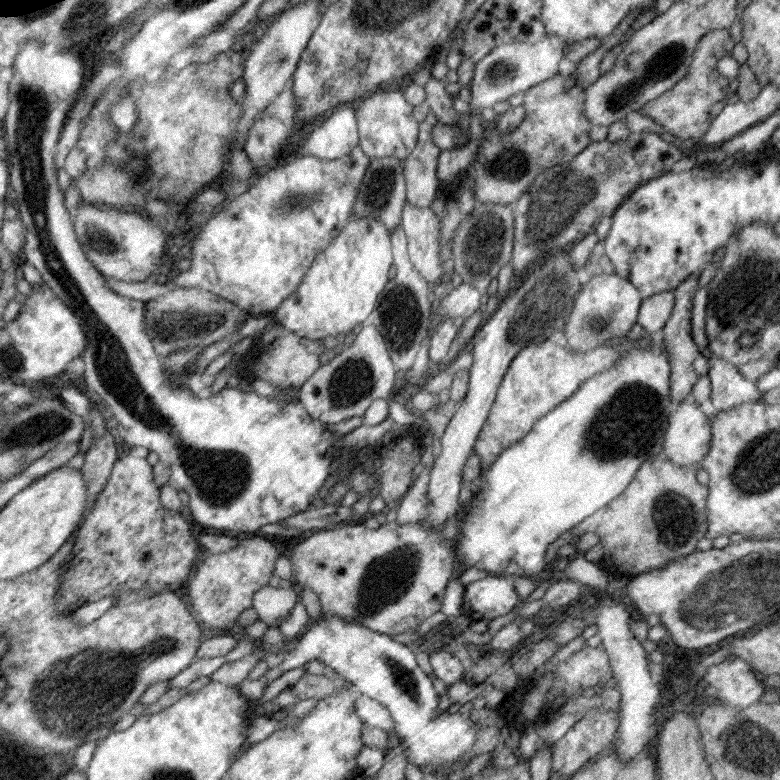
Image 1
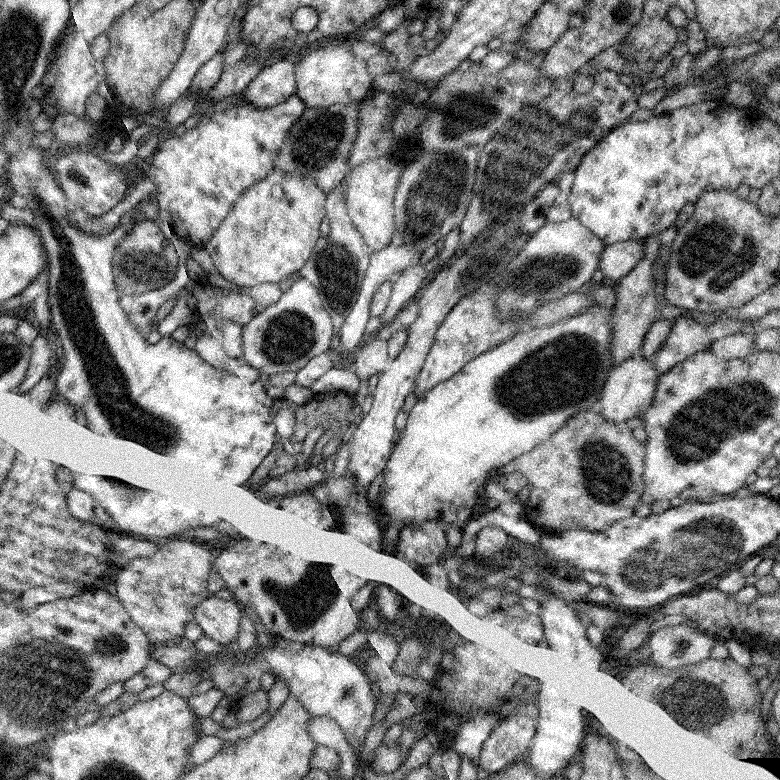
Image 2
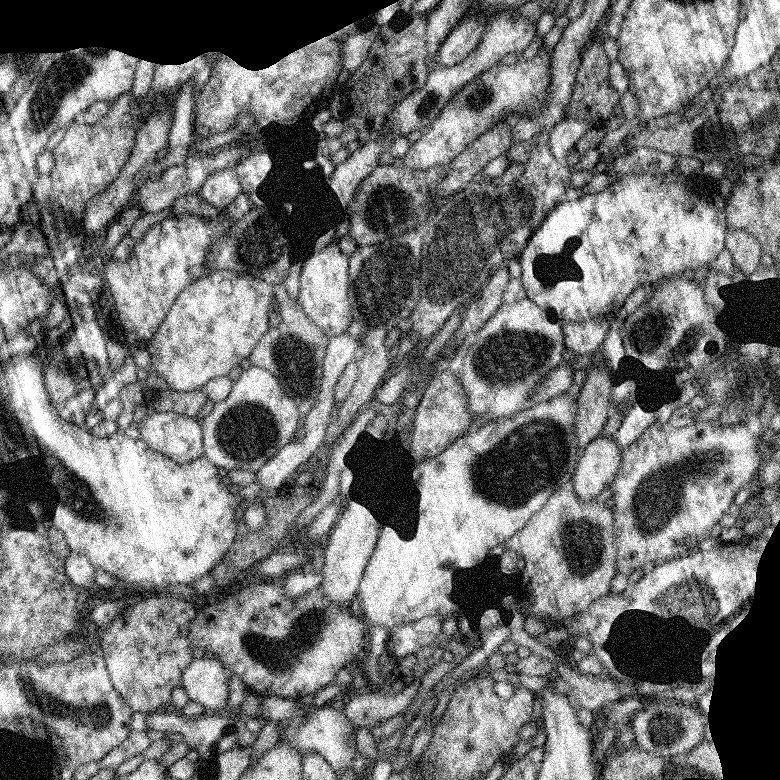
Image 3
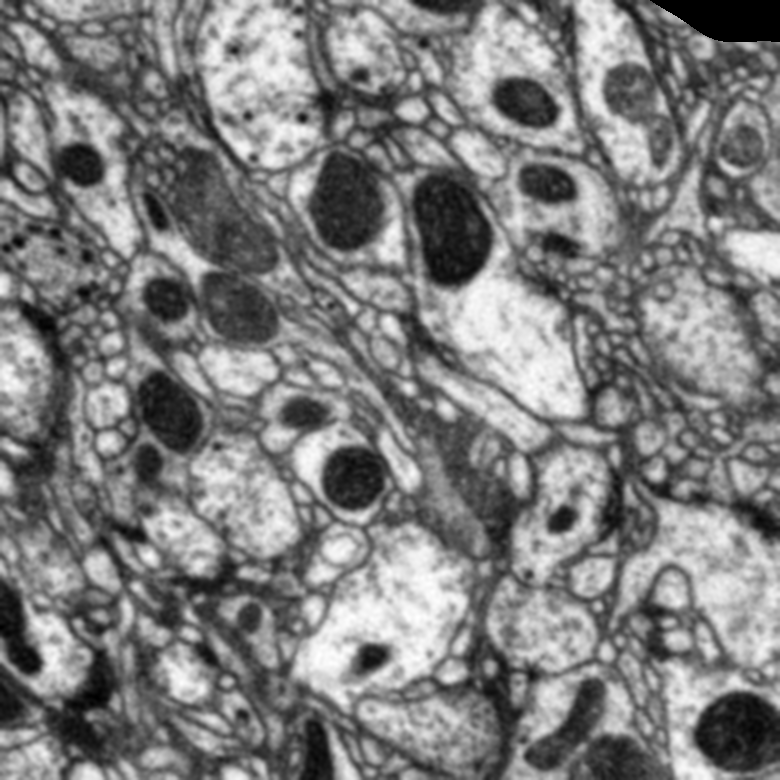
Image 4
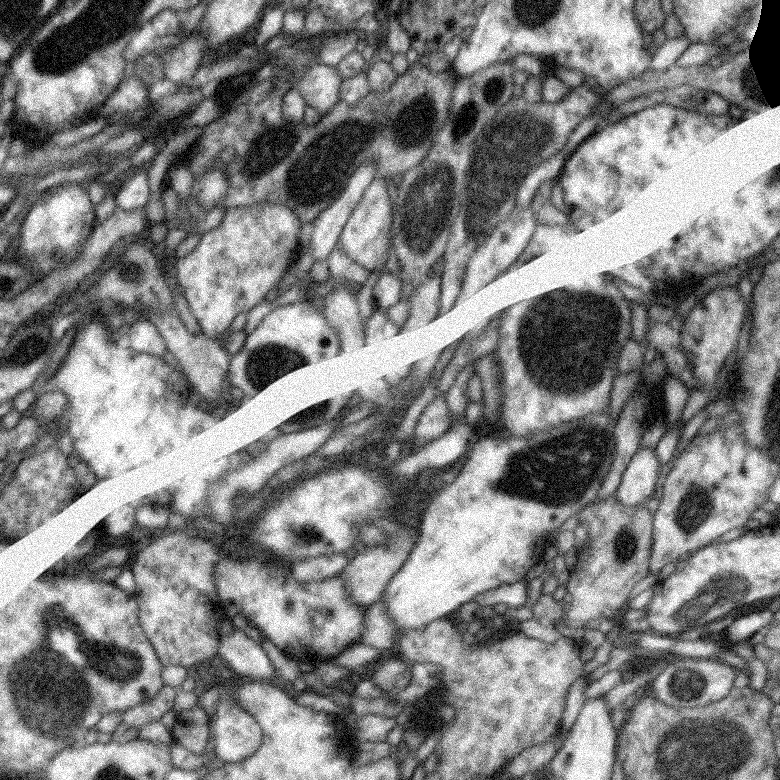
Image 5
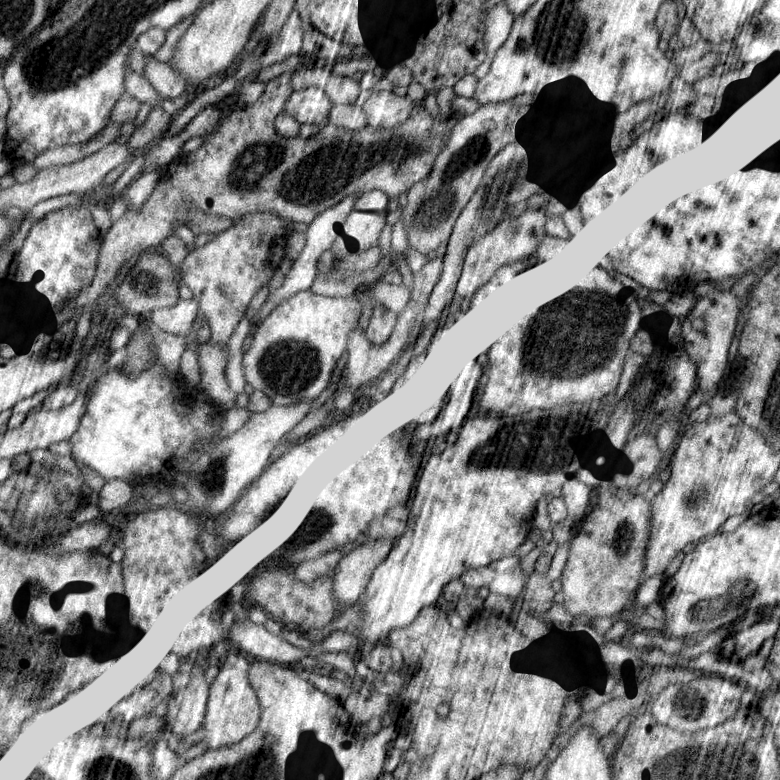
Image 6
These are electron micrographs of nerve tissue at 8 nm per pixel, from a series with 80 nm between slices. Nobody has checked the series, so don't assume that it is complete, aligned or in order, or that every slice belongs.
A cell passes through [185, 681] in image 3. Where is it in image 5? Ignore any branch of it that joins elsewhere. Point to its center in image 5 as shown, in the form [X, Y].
[243, 655]

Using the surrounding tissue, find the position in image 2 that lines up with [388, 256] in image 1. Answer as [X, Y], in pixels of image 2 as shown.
[327, 209]

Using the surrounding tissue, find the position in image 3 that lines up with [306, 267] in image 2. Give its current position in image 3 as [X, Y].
[261, 356]

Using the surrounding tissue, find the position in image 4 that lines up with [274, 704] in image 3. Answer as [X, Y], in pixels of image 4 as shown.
[621, 516]

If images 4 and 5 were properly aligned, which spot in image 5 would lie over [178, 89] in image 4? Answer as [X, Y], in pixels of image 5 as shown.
[621, 95]

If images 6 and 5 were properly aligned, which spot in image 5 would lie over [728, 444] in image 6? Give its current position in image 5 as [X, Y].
[721, 467]

